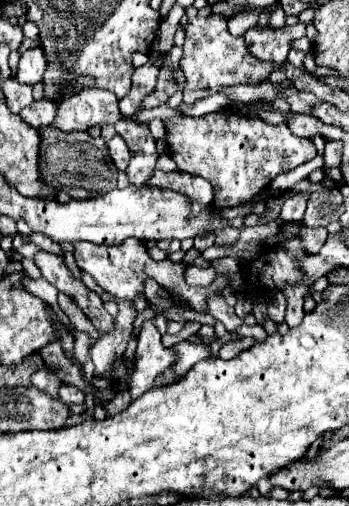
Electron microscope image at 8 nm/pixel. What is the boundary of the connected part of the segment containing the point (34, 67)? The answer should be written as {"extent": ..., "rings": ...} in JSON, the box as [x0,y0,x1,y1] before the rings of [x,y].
{"extent":[16,47,46,85],"rings":[[[32,47],[26,53],[22,53],[16,77],[18,77],[20,83],[34,85],[34,83],[42,81],[44,69],[46,69],[46,59],[44,59],[42,49],[40,47]]]}

